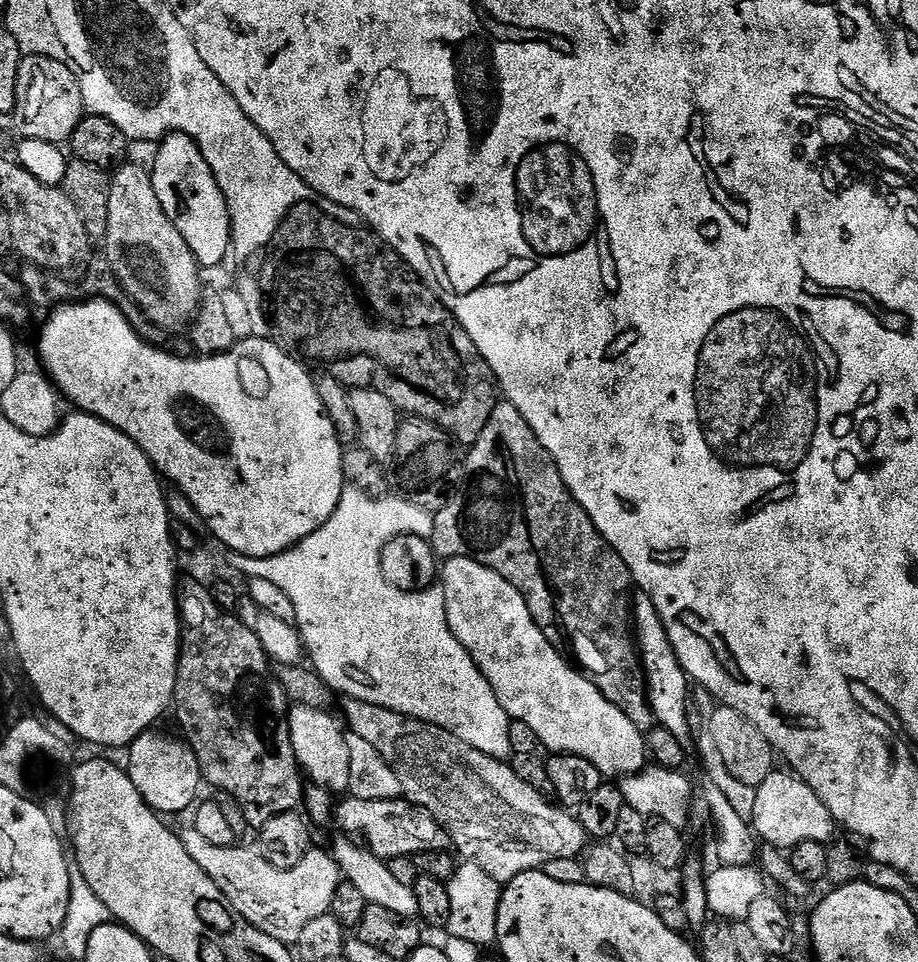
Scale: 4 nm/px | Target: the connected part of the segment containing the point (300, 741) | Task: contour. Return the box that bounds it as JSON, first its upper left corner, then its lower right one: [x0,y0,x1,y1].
[288,706,350,794]

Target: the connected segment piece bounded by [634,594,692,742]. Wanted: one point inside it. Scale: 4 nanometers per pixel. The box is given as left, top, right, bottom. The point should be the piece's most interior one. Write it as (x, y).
(668, 685)

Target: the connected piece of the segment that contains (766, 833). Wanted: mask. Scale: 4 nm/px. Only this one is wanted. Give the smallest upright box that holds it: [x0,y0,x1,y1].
[753,770,836,850]

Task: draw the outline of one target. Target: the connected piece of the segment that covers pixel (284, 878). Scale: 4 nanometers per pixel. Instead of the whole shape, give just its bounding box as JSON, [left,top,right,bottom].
[179,826,342,945]

